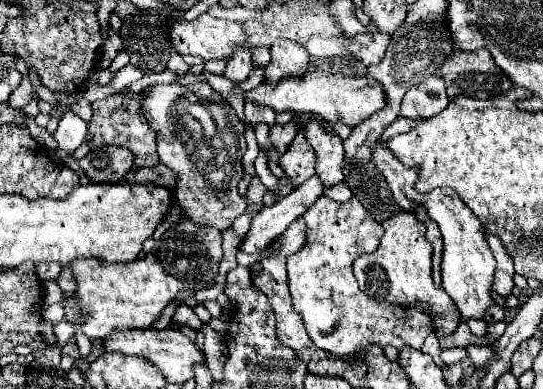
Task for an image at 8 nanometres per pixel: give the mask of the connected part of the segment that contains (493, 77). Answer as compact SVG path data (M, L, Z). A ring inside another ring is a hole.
M476 49L472 53L458 51L444 61L444 65L440 67L440 73L446 79L448 99L454 99L458 95L466 95L466 97L472 97L472 99L492 99L492 97L506 93L514 87L512 79L508 79L508 75L500 67L496 67L488 49Z

